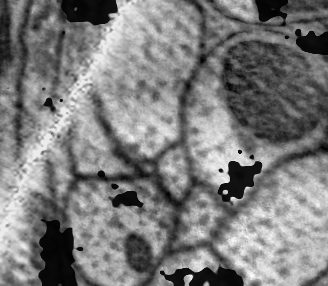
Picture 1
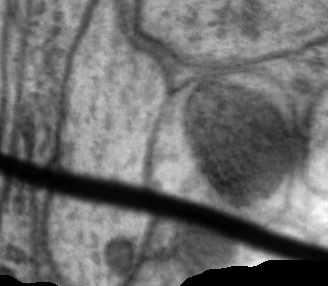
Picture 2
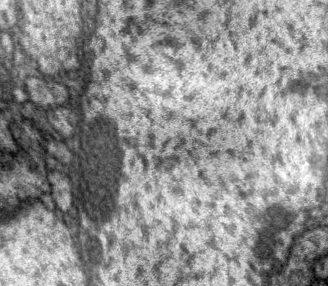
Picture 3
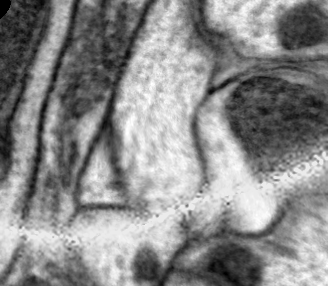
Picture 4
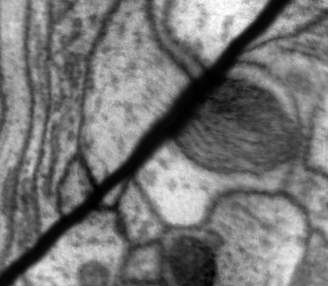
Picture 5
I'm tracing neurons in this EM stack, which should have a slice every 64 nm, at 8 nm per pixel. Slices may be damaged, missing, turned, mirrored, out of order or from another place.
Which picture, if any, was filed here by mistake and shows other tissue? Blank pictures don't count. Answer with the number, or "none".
3

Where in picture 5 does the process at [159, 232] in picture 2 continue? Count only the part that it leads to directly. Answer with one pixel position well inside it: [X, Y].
[145, 261]

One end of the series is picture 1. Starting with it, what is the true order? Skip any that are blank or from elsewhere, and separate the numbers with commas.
1, 4, 5, 2

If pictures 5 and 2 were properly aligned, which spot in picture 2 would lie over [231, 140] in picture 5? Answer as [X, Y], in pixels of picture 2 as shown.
[251, 150]

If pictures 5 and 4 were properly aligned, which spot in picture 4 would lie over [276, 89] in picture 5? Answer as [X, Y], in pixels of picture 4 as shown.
[325, 101]

